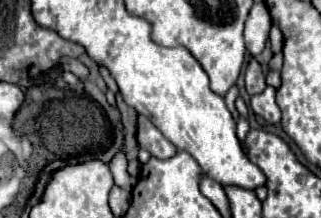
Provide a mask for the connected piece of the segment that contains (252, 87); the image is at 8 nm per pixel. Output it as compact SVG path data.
M249 61L247 71L245 71L245 87L249 95L257 95L261 93L267 85L265 85L265 75L257 61Z

